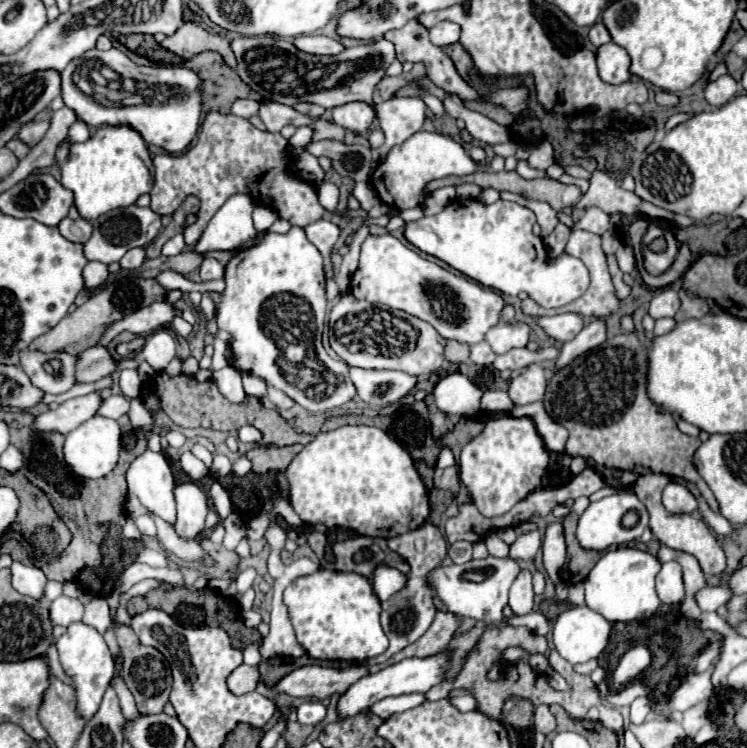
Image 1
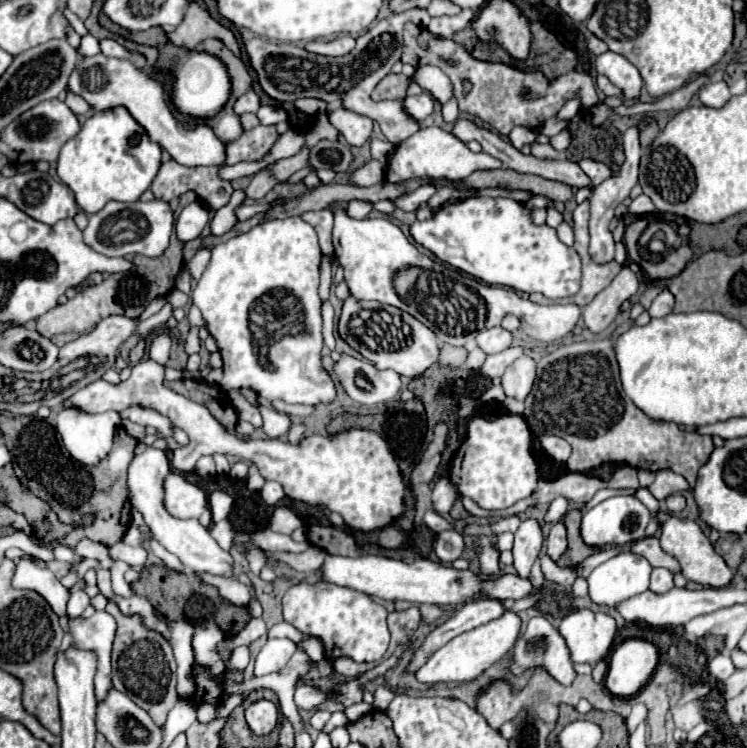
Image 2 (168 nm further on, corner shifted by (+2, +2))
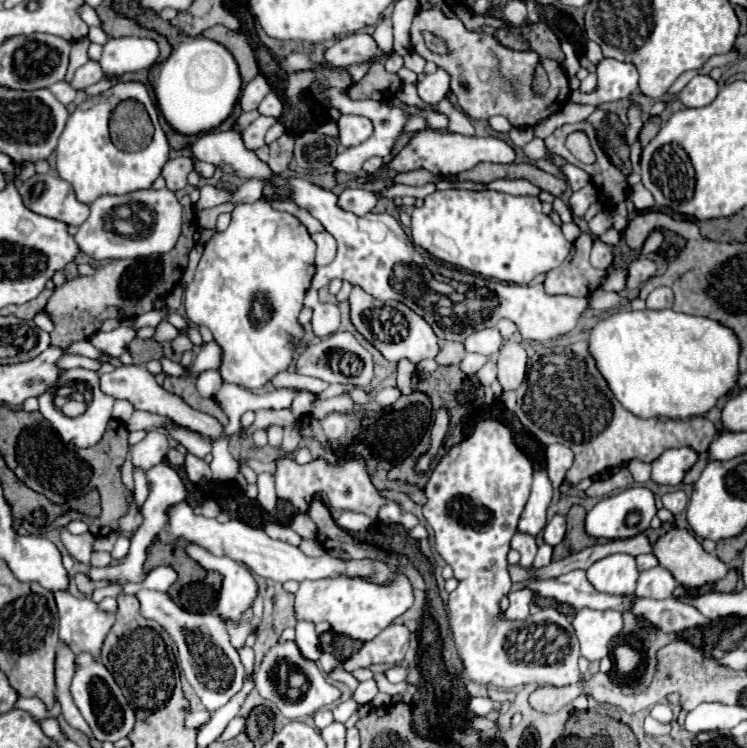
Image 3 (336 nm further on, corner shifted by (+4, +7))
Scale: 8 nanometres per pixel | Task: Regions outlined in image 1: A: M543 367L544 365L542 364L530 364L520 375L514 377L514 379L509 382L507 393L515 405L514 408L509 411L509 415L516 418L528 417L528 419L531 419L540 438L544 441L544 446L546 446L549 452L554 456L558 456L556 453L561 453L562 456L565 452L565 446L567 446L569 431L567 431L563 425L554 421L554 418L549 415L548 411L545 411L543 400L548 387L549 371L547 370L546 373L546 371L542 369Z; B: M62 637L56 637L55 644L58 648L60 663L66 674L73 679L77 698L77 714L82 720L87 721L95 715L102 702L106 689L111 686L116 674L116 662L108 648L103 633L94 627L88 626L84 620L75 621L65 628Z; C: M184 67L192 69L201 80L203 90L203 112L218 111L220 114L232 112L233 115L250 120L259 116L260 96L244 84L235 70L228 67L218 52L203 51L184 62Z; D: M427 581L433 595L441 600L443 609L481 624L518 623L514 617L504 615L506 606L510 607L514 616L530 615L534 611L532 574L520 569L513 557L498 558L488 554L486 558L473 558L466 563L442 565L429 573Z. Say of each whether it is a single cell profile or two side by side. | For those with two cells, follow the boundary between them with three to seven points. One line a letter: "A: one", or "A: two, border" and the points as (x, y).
A: two, border (542, 401), (536, 400), (523, 405), (515, 405)
B: one
C: two, border (259, 100), (251, 97), (238, 98), (230, 106), (231, 111)
D: two, border (522, 570), (509, 587), (508, 605)

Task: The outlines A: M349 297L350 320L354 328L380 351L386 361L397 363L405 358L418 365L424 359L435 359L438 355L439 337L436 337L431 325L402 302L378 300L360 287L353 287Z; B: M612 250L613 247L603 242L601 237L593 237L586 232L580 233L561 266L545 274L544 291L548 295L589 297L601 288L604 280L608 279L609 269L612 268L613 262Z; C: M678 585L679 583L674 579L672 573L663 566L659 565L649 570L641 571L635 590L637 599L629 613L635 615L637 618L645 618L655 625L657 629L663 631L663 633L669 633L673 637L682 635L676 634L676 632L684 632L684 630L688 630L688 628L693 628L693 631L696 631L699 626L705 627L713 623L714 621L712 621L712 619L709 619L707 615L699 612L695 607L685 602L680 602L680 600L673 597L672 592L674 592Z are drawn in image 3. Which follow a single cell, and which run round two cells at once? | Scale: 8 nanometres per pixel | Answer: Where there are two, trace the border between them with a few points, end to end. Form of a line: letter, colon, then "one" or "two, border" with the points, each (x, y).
A: one
B: two, border (593, 237), (588, 256), (589, 261), (595, 267), (608, 269)
C: two, border (637, 597), (652, 597), (654, 599), (672, 597)

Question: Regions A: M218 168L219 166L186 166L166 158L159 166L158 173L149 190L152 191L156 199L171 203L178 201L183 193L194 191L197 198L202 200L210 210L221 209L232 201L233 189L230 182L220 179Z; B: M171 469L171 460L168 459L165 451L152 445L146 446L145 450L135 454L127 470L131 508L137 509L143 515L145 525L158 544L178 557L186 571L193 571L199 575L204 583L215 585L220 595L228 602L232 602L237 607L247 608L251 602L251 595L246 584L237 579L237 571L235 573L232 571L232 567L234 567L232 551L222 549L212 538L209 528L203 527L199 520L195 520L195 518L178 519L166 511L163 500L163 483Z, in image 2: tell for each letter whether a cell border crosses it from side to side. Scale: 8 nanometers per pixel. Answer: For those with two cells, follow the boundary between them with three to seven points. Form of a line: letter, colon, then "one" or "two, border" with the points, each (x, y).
A: one
B: two, border (197, 573), (205, 572), (225, 578), (236, 578)

